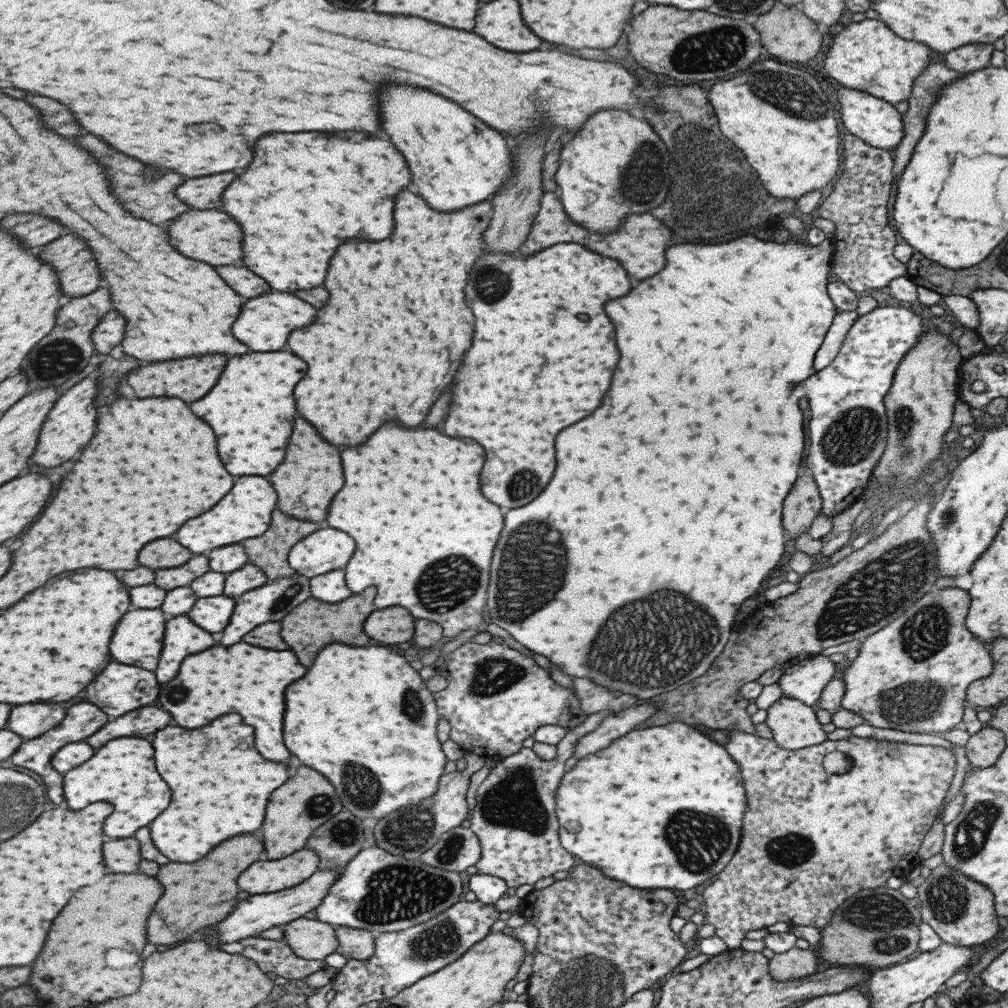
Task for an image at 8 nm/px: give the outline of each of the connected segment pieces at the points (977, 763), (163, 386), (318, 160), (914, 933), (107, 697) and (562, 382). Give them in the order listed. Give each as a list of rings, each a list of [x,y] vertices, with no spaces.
[[[986,725],[980,732],[970,736],[969,742],[964,747],[970,766],[984,769],[999,760],[1007,745],[1001,730]]]
[[[192,356],[188,360],[170,360],[144,366],[136,372],[130,372],[128,382],[138,398],[166,396],[166,398],[182,398],[184,402],[196,402],[214,388],[214,384],[220,378],[220,372],[224,372],[224,366],[226,356]]]
[[[296,132],[296,134],[272,134],[272,136],[264,136],[264,140],[256,142],[256,158],[254,164],[248,166],[248,170],[244,170],[244,174],[238,176],[238,180],[234,180],[224,196],[224,210],[234,216],[236,222],[240,222],[240,226],[244,228],[244,266],[248,266],[252,272],[256,272],[258,276],[262,276],[274,290],[278,292],[296,292],[296,290],[312,290],[316,286],[322,286],[330,268],[330,260],[334,256],[334,252],[338,250],[340,244],[348,242],[348,240],[368,240],[368,242],[380,242],[384,238],[388,238],[394,232],[394,198],[398,192],[402,192],[408,188],[408,184],[412,182],[410,170],[404,164],[402,170],[402,154],[396,150],[396,146],[392,142],[374,138],[370,134],[364,132],[336,132],[336,134],[326,134],[326,132]]]
[[[886,885],[860,890],[844,900],[827,926],[820,929],[821,955],[832,964],[858,964],[884,969],[919,953],[919,902]]]
[[[118,662],[108,664],[102,670],[102,674],[96,676],[96,680],[92,680],[92,684],[86,688],[88,700],[92,704],[96,704],[102,712],[106,712],[108,716],[122,716],[126,712],[132,712],[132,708],[136,710],[146,704],[152,704],[158,698],[158,692],[160,692],[158,680],[152,672],[148,672],[144,668],[136,668],[136,666],[118,664]]]
[[[484,244],[482,254],[482,258],[474,264],[472,274],[470,274],[470,282],[466,286],[468,304],[476,316],[476,332],[472,338],[472,348],[466,352],[462,368],[456,374],[454,404],[452,404],[450,416],[444,424],[444,432],[446,432],[446,436],[452,436],[452,438],[472,438],[478,444],[482,444],[486,448],[486,464],[484,464],[484,470],[480,476],[484,496],[498,506],[520,508],[524,504],[532,502],[546,488],[546,484],[550,482],[550,478],[554,474],[554,468],[556,468],[554,438],[556,438],[556,434],[560,430],[564,430],[566,426],[592,414],[602,404],[600,398],[604,398],[604,394],[610,390],[612,374],[614,374],[614,368],[620,360],[620,352],[616,348],[614,326],[604,312],[604,304],[610,302],[612,298],[626,296],[632,288],[632,282],[630,282],[626,270],[616,260],[596,256],[594,252],[586,252],[586,248],[580,248],[580,244],[556,244],[556,246],[546,248],[544,252],[538,252],[536,256],[530,256],[530,258],[514,258],[514,256],[500,254],[500,252],[490,252],[488,244]]]

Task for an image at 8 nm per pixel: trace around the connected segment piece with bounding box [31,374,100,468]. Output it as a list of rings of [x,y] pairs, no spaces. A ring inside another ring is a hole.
[[[96,374],[83,378],[80,382],[72,386],[68,392],[64,392],[54,402],[52,410],[48,412],[46,422],[42,424],[40,436],[38,436],[38,446],[32,454],[32,458],[38,466],[60,466],[64,460],[70,460],[76,452],[80,452],[94,436],[96,432],[96,406],[94,398],[98,396],[98,379]]]

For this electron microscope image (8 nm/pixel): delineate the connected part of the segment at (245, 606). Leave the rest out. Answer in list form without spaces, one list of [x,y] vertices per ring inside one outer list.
[[[295,572],[288,578],[270,579],[264,586],[258,586],[248,592],[242,593],[236,598],[234,612],[230,617],[228,628],[222,632],[222,646],[232,646],[242,640],[244,634],[254,630],[256,626],[264,622],[281,622],[281,620],[293,609],[311,597],[310,578]]]

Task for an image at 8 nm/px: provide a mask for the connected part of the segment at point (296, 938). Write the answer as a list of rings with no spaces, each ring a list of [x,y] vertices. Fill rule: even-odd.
[[[302,917],[284,924],[283,927],[283,940],[300,958],[324,960],[338,948],[336,929],[318,919]]]

